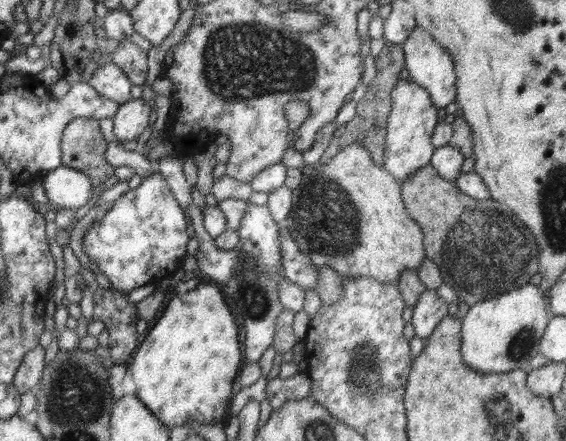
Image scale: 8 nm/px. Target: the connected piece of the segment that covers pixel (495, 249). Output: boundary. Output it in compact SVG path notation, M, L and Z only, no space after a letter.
M431 164L400 185L406 211L422 228L426 257L441 269L443 282L456 289L463 302L471 305L515 290L537 272L538 244L533 234L527 242L521 234L522 220L505 206L467 196L454 182L439 176Z

